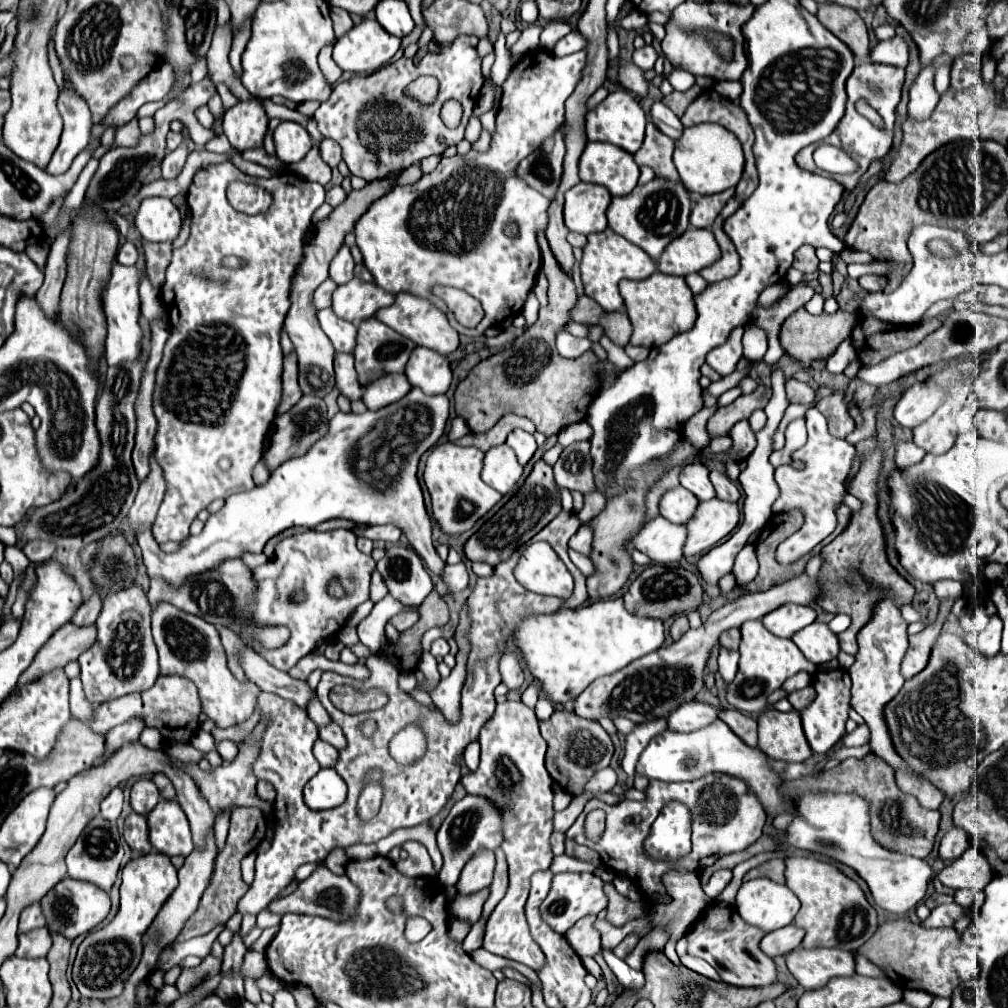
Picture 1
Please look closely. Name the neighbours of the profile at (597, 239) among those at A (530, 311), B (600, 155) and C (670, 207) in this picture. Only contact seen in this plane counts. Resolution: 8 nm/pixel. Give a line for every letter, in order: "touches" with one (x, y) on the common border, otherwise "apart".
A: apart
B: apart
C: touches (633, 243)

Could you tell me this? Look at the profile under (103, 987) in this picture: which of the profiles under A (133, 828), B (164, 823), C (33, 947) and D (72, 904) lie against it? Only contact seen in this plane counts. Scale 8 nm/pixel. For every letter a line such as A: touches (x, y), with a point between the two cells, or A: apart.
A: touches (144, 853)
B: touches (161, 852)
C: apart
D: touches (93, 929)

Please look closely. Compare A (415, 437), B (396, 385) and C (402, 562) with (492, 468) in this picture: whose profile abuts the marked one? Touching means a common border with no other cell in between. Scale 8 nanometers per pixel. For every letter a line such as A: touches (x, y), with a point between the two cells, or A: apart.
A: apart
B: apart
C: apart

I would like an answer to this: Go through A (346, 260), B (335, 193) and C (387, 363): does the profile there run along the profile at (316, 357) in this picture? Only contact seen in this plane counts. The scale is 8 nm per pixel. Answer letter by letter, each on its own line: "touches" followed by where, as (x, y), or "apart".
A: touches (332, 261)
B: touches (341, 202)
C: apart

